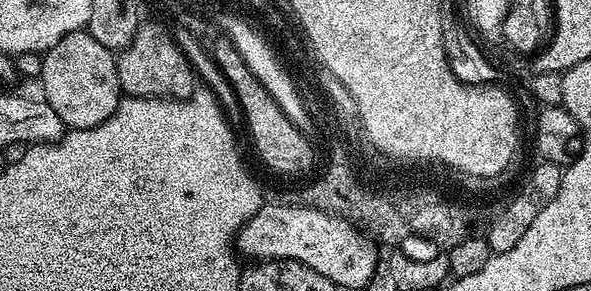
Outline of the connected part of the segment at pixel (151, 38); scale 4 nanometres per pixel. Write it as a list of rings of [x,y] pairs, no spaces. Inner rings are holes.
[[[146,28],[142,33],[136,33],[129,45],[119,50],[116,66],[120,88],[129,97],[183,99],[191,97],[198,89],[196,70],[192,68],[184,52],[175,51],[167,28]]]

